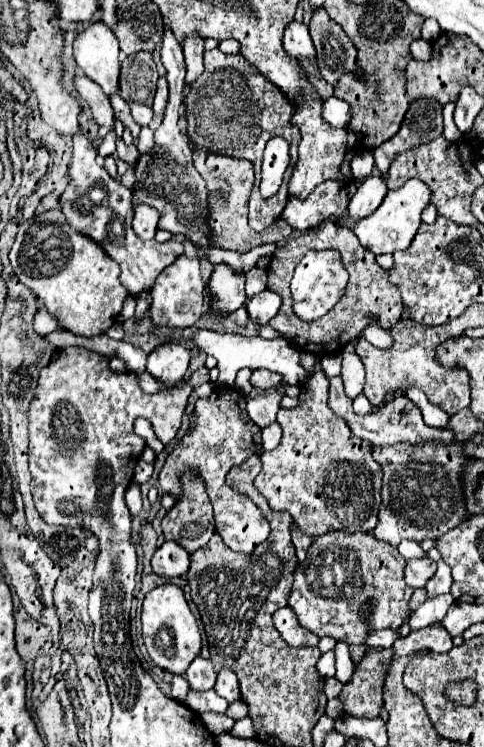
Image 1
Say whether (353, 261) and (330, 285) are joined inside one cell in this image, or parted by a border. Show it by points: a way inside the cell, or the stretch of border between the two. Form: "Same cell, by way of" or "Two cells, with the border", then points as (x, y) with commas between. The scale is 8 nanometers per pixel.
Two cells, with the border (313, 321), (327, 315), (328, 311), (344, 296), (349, 281), (349, 273), (342, 263), (338, 250), (323, 250), (309, 253), (300, 261), (299, 267)

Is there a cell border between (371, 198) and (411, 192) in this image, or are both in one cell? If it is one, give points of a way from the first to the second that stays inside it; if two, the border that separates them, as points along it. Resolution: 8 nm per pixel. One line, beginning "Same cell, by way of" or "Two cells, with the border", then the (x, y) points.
Two cells, with the border (357, 222), (374, 213), (386, 198), (389, 190)

